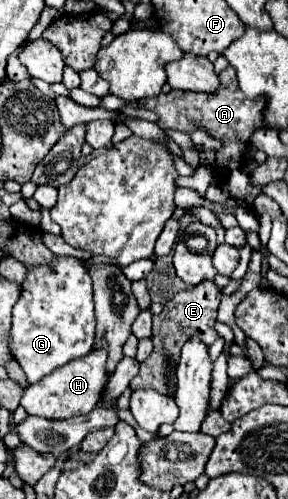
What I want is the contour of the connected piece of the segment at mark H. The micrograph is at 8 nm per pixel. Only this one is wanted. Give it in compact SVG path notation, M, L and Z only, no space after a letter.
M102 343L100 349L92 349L88 355L84 355L84 359L74 359L72 363L58 367L56 371L40 379L40 383L34 383L24 391L22 407L30 415L38 415L46 419L68 419L68 417L90 413L100 401L100 395L108 381L106 359L108 359L108 343Z

